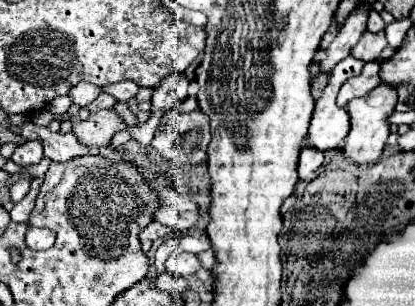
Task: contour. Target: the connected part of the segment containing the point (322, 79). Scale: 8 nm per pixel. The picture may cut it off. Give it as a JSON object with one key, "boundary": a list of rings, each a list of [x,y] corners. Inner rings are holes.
{"boundary":[[[315,63],[315,69],[313,69],[313,79],[311,79],[311,89],[313,89],[313,93],[315,93],[315,95],[319,95],[319,93],[327,87],[329,79],[331,79],[331,73],[321,71],[319,63]]]}

